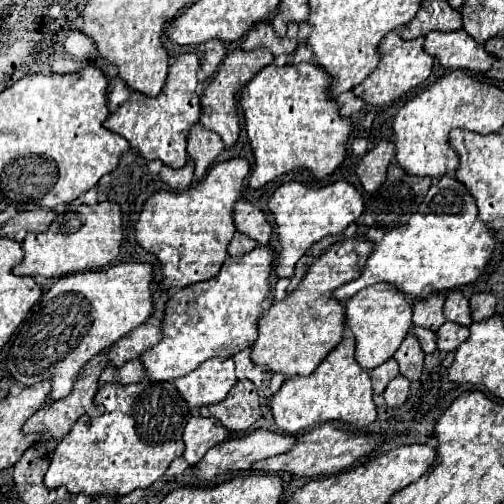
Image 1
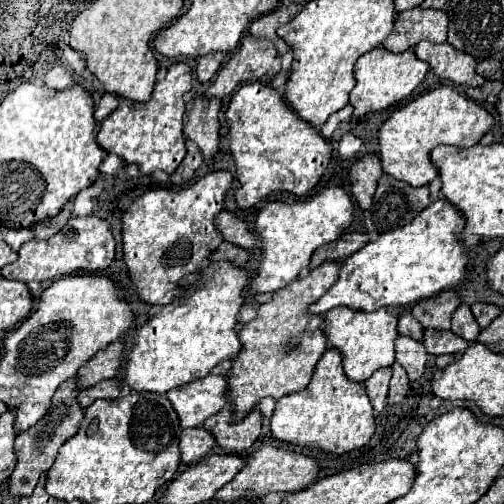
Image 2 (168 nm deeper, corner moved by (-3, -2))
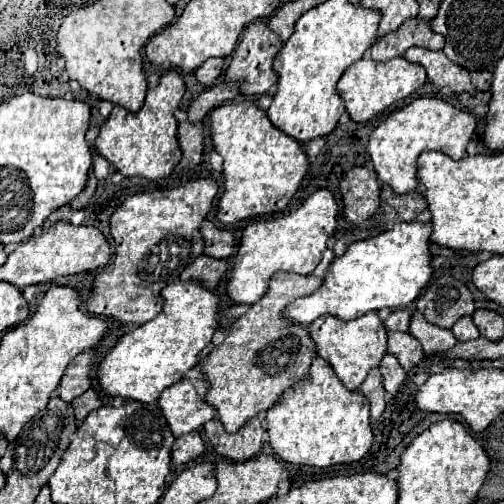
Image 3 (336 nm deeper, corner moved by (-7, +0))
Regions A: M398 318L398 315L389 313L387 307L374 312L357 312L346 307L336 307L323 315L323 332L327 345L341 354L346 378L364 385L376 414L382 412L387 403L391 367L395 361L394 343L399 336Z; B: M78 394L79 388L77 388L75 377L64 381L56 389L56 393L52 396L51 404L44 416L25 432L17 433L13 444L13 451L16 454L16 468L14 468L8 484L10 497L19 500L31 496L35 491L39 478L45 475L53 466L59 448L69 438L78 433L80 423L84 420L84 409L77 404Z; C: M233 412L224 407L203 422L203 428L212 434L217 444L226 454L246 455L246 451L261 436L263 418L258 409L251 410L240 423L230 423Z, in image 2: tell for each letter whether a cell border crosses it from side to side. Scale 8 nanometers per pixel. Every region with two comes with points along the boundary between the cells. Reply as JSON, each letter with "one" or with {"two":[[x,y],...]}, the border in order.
{"A":{"two":[[390,367],[384,366],[376,369],[363,383]]},"B":"one","C":"one"}

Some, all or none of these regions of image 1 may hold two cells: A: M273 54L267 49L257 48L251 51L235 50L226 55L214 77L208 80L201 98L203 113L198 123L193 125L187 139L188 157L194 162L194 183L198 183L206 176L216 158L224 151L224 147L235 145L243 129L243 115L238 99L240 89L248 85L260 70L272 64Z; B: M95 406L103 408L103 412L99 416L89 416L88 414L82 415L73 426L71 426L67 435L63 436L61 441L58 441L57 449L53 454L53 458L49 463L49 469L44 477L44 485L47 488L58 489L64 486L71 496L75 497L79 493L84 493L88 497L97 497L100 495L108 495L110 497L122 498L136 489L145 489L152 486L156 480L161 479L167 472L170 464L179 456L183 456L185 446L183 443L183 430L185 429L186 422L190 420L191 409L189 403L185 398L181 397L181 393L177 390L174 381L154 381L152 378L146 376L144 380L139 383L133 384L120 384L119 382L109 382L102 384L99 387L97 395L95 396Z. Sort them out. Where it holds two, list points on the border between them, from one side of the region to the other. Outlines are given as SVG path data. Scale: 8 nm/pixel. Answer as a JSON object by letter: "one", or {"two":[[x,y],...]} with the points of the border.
{"A":{"two":[[197,123],[215,132],[224,146]]},"B":"one"}

